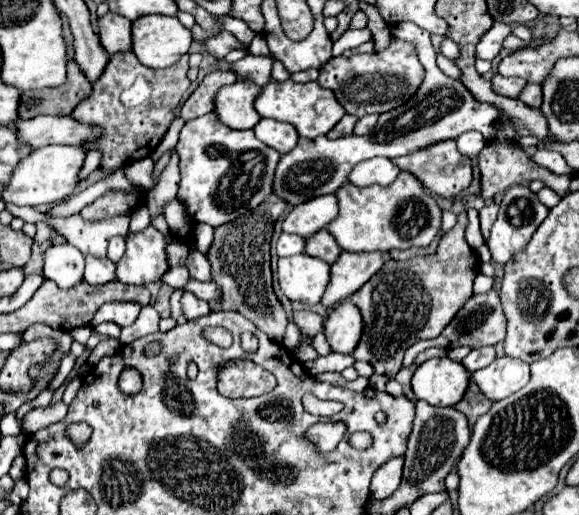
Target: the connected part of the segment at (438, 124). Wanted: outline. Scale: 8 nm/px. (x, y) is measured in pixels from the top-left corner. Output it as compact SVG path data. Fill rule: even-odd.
M399 22L391 26L391 34L399 36L399 40L407 40L415 44L417 56L425 68L425 78L423 84L419 86L419 92L415 92L415 96L411 96L407 104L401 104L391 112L379 114L375 128L365 136L351 134L337 140L329 140L327 136L317 136L315 140L301 138L291 152L281 156L275 172L275 194L285 202L295 206L323 194L333 194L339 186L347 182L351 168L363 160L375 156L385 156L385 158L405 156L429 148L431 144L443 140L457 140L463 132L469 130L481 132L485 140L519 144L519 136L515 134L513 124L505 116L501 116L497 108L493 108L491 104L477 102L459 80L445 76L437 68L435 48L431 44L429 32L423 32L423 28L419 28L417 24Z

